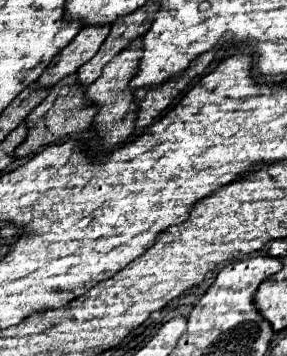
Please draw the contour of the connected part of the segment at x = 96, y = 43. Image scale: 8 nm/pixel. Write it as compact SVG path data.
M91 26L81 30L63 50L61 54L55 58L55 62L39 76L39 80L35 82L37 88L51 88L53 84L61 82L67 74L75 74L79 70L79 66L83 66L87 60L91 60L99 46L103 44L103 40L109 34L109 26Z

